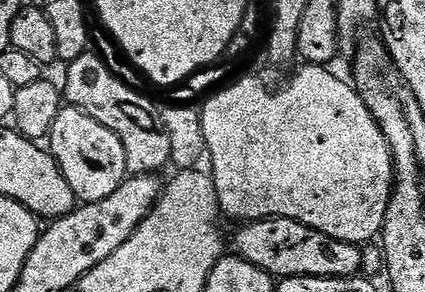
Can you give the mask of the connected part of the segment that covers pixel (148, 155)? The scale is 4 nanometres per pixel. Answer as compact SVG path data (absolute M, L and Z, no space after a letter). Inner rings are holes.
M87 52L83 56L79 56L79 60L68 63L66 70L69 71L66 72L65 84L63 83L64 101L70 106L87 112L87 116L91 116L91 120L99 120L99 124L103 124L103 128L111 128L111 132L115 132L115 136L119 136L125 149L125 168L130 175L156 175L157 170L170 165L169 157L171 156L171 140L167 140L167 132L161 123L158 107L153 107L151 99L144 98L137 90L132 90L123 79L116 78L109 71L108 64L99 55L93 53Z

